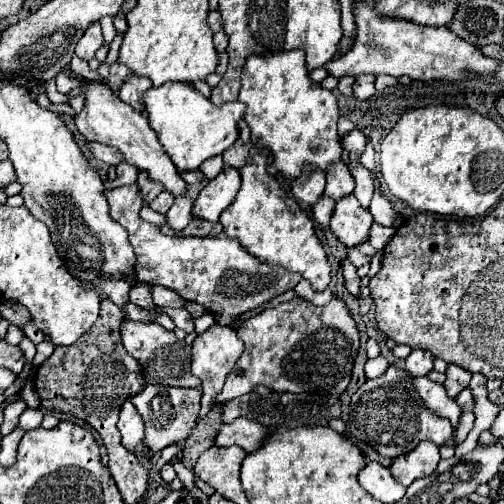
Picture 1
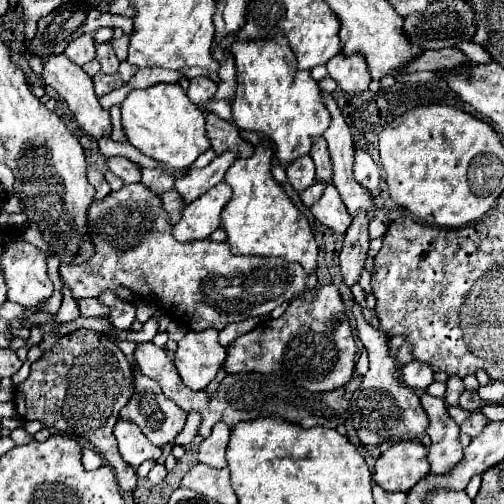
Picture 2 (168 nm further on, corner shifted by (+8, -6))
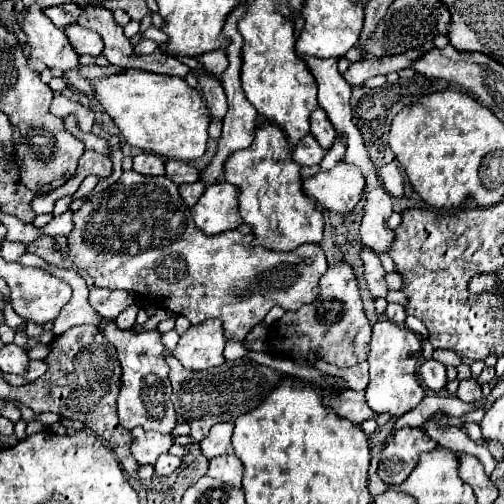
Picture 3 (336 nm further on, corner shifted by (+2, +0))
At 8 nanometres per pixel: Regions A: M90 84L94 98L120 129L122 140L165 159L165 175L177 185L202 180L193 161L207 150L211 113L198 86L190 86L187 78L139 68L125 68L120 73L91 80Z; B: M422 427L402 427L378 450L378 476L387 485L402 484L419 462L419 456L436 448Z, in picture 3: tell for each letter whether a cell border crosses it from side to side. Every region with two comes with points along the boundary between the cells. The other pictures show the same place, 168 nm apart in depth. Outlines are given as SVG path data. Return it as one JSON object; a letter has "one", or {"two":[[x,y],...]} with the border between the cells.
{"A":{"two":[[165,160],[180,159],[192,163]]},"B":"one"}

